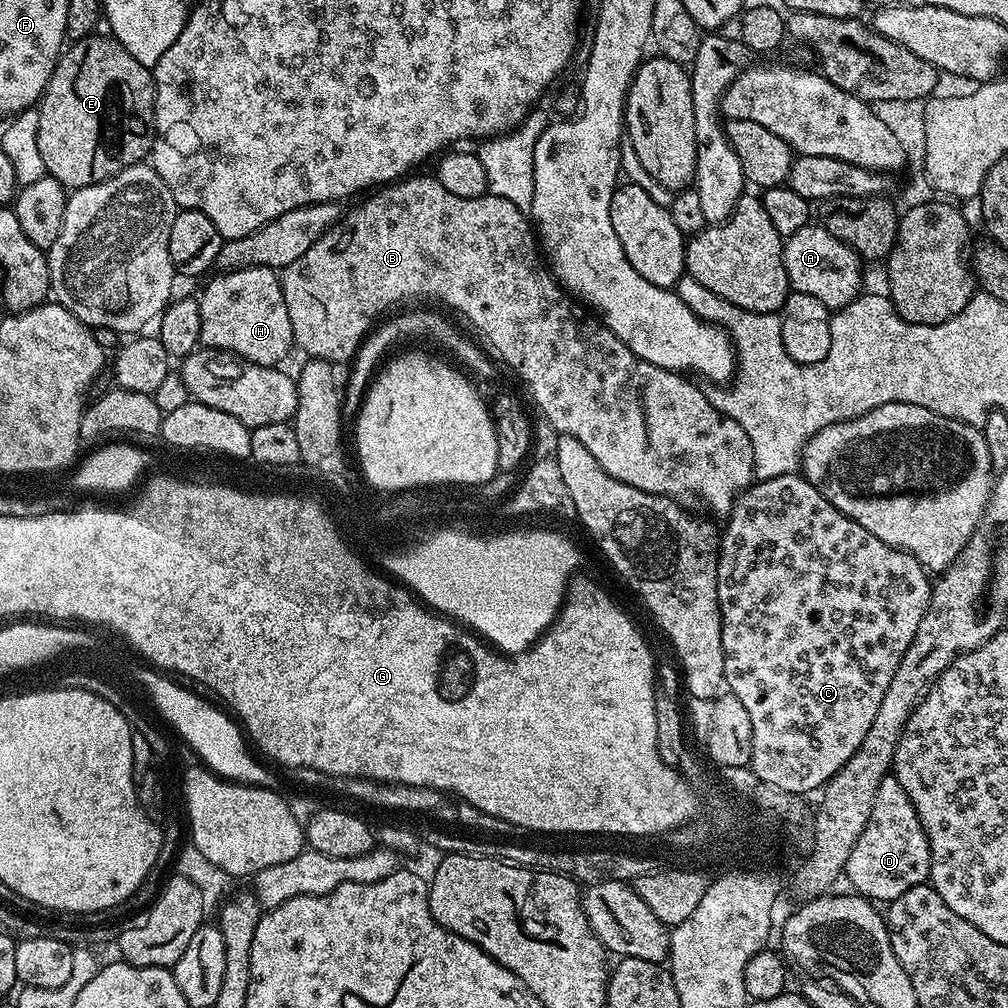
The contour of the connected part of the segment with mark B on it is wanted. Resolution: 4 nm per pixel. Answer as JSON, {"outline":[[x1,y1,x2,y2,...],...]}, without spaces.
{"outline":[[409,175,407,178,383,187,372,194,377,194,377,196,362,201,357,208,352,208,349,212,347,209,341,215,340,221,334,226,330,226,330,230,326,230,326,234,322,234,318,238,318,242,314,242,314,246,310,246,310,250,306,250,306,254,302,254,302,258,298,258,298,262,290,262,290,266,286,266,279,273,282,298,286,298,286,314,290,314,290,326,295,347,301,348,306,354,305,357,327,360,329,364,339,366,343,360,344,363,351,361,352,357,356,355,356,351,359,350,364,337,372,331,374,325,385,313,397,307,395,304,399,300,416,299,416,302,437,300,438,303,445,304,445,306,440,305,445,309,453,308,458,315,465,316,484,335,483,343,501,361,504,359,520,375,521,382,528,387,533,402,540,407,541,414,548,419,549,426,554,430,553,433,578,438,578,442,582,442,582,446,586,446,586,450,590,450,590,454,594,454,598,466,602,466,602,470,606,470,606,474,618,478,618,482,626,482,626,486,634,486,638,490,655,496,671,496,673,500,681,502,689,502,688,500,697,496,713,512,713,514,711,513,713,517,727,517,736,499,754,482,756,474,754,446,750,442,746,430,742,430,742,426,738,426,738,422,734,422,734,418,722,415,708,400,707,391,703,387,700,389,698,385,691,384,688,381,691,379,687,375,671,372,668,368,659,368,638,358,638,354,634,354,634,350,630,350,630,346,626,346,626,342,618,339,583,303,574,302,573,297,561,287,556,277,546,267,541,249,538,247,537,237,534,235,533,225,526,213,518,210,518,206,514,206,514,202,506,202,506,198,498,198,491,194,478,198,458,198,458,194,450,194,450,190,446,190,446,186,442,186,442,182,438,182,435,175,416,175]]}

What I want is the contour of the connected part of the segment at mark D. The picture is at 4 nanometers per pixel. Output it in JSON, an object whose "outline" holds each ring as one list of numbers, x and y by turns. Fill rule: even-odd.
{"outline":[[889,774,882,786,878,786,874,810,870,810,870,818,858,842,854,842,854,850,850,850,843,875,846,880,848,876,859,895,873,902,891,902,906,890,925,883,929,870,930,846,918,810,914,810,914,802,895,776]]}

